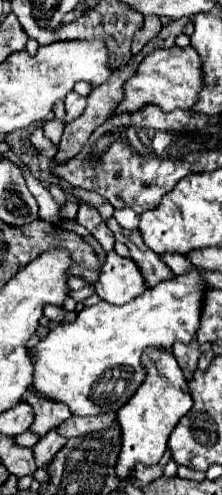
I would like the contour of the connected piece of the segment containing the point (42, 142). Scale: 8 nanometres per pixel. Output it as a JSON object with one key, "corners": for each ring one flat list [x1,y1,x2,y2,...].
{"corners":[[37,127,34,130,30,137,30,141,37,148,39,154,50,160,52,160,57,153,57,147,45,137,42,127]]}

